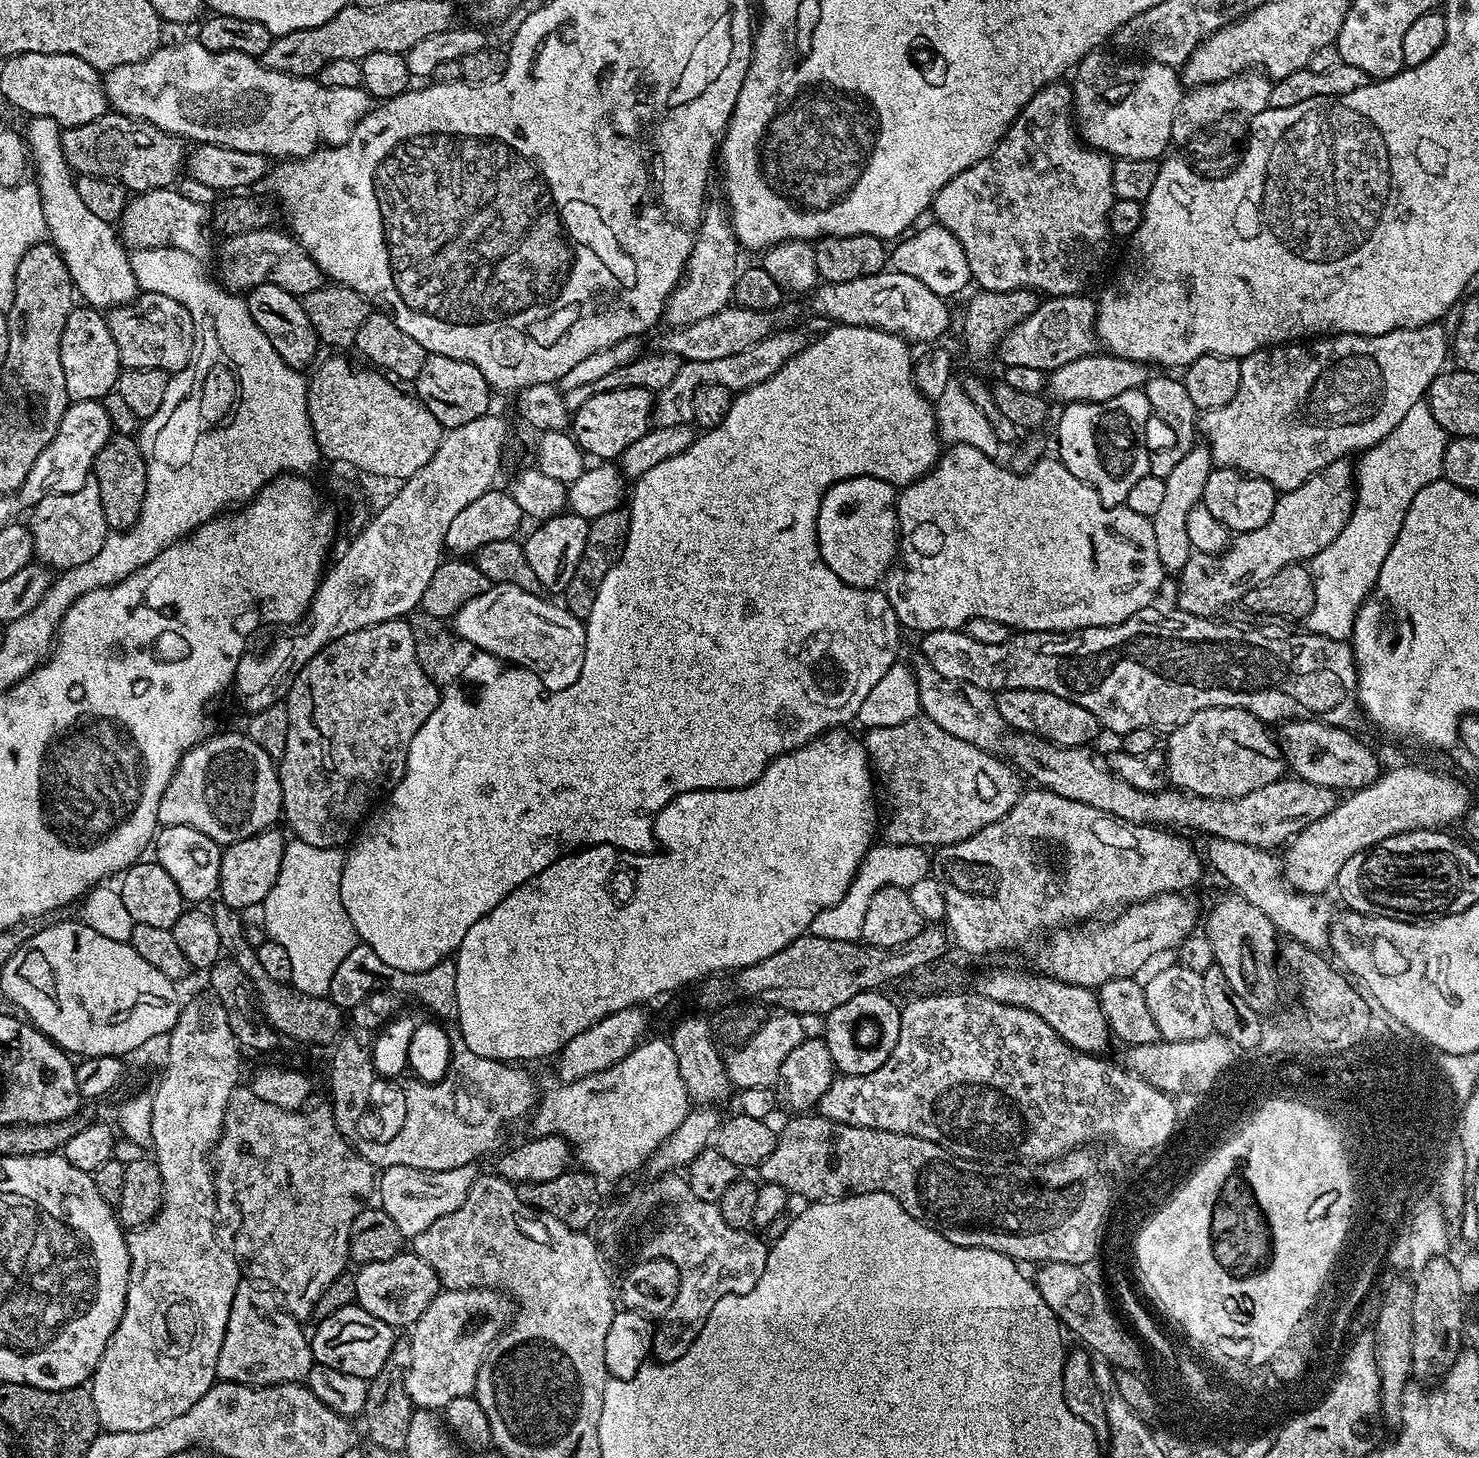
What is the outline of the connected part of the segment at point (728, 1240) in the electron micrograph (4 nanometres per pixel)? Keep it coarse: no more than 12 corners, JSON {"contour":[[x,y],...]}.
{"contour":[[702,1206],[658,1256],[680,1275],[651,1359],[690,1350],[714,1302],[754,1290],[769,1245]]}

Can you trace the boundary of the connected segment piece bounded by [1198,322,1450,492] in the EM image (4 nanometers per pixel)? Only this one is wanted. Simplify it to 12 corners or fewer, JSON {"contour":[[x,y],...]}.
{"contour":[[1443,323],[1240,360],[1213,465],[1289,492],[1373,448],[1450,360]]}

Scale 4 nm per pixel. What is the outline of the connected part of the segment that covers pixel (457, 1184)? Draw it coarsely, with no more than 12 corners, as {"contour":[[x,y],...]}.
{"contour":[[471,1164],[390,1166],[378,1204],[405,1238],[466,1202]]}

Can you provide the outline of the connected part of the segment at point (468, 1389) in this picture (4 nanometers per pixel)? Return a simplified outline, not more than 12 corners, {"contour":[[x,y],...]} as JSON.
{"contour":[[495,1288],[442,1290],[412,1325],[417,1409],[475,1393],[514,1319]]}

